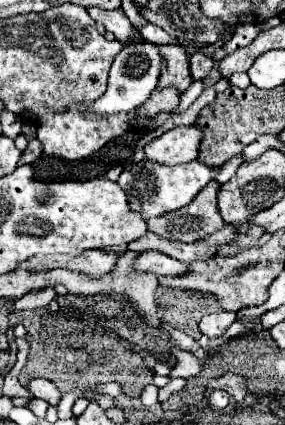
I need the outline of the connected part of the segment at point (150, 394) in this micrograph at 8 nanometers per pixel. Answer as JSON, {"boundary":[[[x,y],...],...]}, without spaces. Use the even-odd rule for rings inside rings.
{"boundary":[[[153,384],[148,385],[139,396],[142,404],[145,407],[150,407],[157,402],[158,387]]]}

